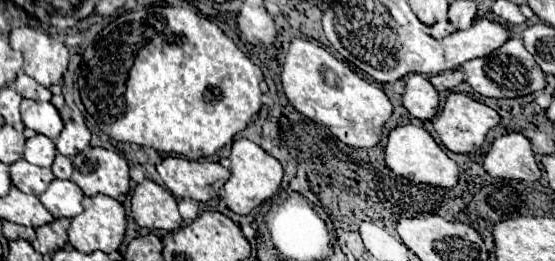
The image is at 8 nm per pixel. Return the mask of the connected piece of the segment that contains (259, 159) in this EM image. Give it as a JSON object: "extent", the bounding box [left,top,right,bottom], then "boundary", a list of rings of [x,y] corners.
{"extent":[219,140,283,214],"boundary":[[[235,140],[231,150],[231,178],[219,190],[219,196],[235,214],[249,214],[261,202],[269,200],[283,180],[283,168],[279,160],[269,156],[263,148],[253,144],[251,140]]]}

